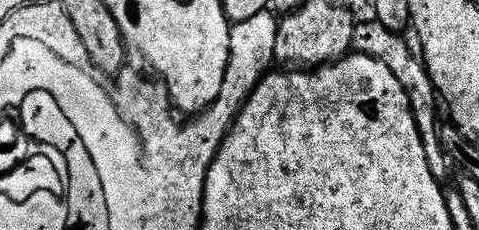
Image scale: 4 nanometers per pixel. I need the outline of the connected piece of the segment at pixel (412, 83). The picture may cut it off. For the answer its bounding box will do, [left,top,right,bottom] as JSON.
[352,18,450,184]

